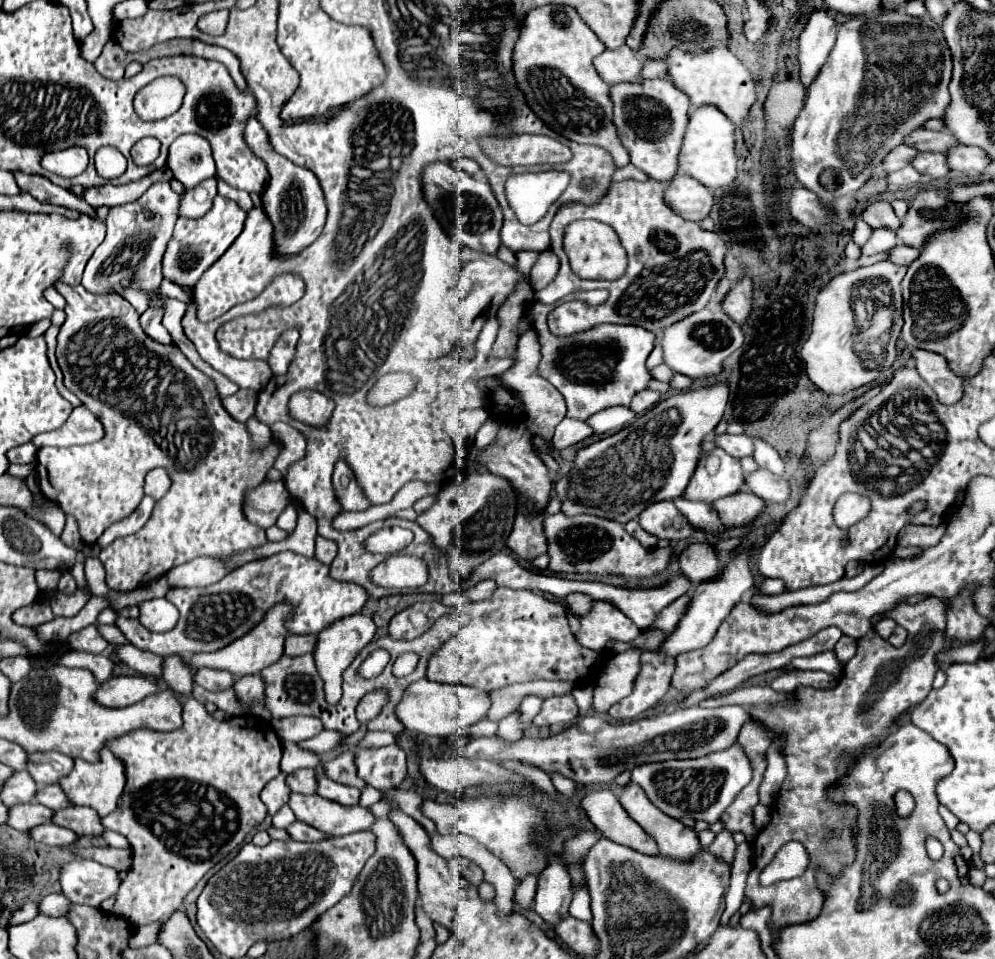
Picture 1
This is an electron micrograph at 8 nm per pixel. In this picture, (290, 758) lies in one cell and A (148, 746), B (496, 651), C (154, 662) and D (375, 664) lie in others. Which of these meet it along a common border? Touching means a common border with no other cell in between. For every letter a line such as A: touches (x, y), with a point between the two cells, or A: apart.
A: touches (281, 756)
B: apart
C: apart
D: apart

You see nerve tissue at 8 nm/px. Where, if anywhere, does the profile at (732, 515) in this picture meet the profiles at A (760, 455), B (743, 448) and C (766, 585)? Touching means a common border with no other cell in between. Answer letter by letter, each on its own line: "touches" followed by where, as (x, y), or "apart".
A: apart
B: apart
C: apart

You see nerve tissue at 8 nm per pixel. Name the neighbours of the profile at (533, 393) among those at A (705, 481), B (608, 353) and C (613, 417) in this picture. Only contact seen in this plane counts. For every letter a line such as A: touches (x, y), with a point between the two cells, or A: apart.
A: apart
B: touches (543, 376)
C: apart

